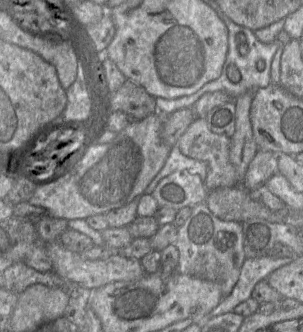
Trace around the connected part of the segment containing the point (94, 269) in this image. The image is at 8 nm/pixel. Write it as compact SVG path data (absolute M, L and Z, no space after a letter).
M58 241L43 245L52 261L52 271L69 284L81 285L92 291L115 281L136 281L147 274L140 260L127 258L119 252L109 252L110 255L102 259L88 260L80 253L68 250Z

